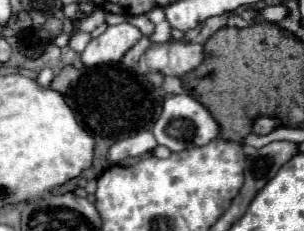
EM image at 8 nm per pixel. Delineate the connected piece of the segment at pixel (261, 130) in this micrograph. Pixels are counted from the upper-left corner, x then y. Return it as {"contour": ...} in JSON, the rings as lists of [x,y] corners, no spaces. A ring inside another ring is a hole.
{"contour":[[[257,118],[255,126],[253,126],[253,132],[255,134],[267,134],[267,132],[271,132],[277,126],[279,126],[279,122],[275,122],[273,118]]]}

